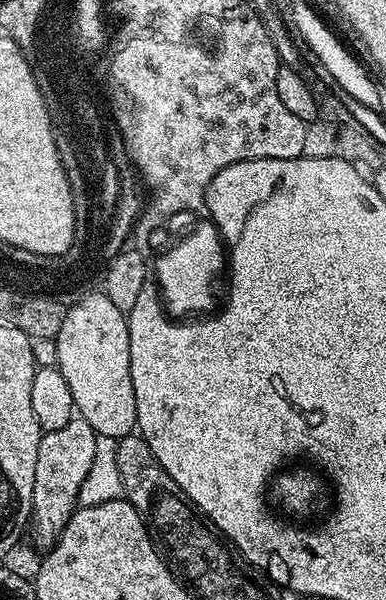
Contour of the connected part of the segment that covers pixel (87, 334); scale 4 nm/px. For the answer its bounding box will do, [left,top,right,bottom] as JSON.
[56,300,138,441]

